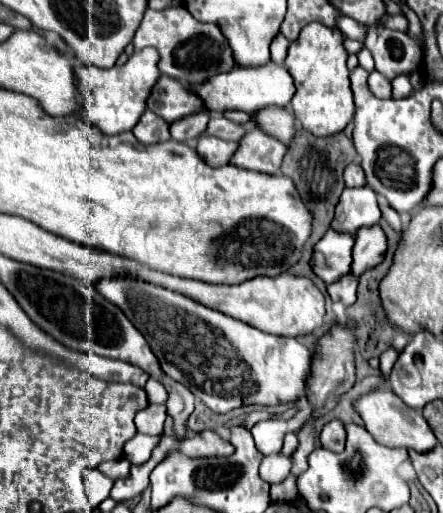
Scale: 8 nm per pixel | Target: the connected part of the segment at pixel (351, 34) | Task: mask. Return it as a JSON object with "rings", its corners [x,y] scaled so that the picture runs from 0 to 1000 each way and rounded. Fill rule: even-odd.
{"rings":[[[770,31],[770,35],[761,35],[761,51],[765,51],[765,58],[774,58],[774,66],[783,74],[797,74],[797,78],[815,78],[819,82],[824,58],[801,39],[792,39],[783,31]]]}

